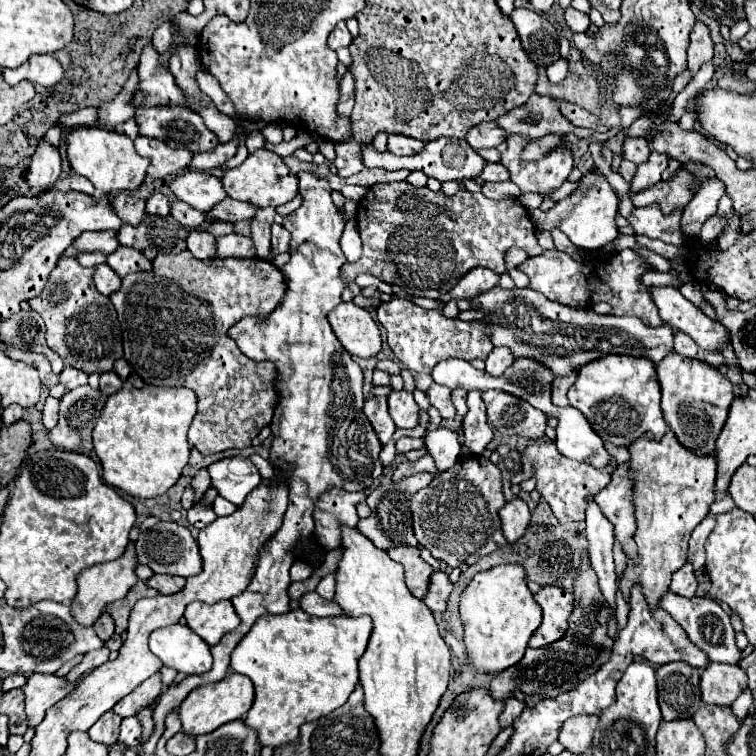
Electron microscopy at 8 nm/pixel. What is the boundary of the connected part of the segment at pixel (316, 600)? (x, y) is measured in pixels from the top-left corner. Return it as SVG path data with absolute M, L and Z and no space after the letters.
M309 592L301 598L301 608L307 614L315 614L315 616L343 616L345 614L335 600L325 600L315 592Z

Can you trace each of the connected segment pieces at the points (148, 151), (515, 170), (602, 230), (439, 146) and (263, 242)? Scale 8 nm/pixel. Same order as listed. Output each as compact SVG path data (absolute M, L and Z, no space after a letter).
M145 136L135 138L135 150L139 152L139 156L151 160L147 168L147 176L151 178L175 176L181 170L185 170L193 158L193 152L187 152L185 148L169 148L161 140L145 138Z
M511 134L507 144L507 152L501 154L501 164L511 172L511 180L521 188L521 192L539 192L549 194L559 188L573 170L571 150L565 144L549 152L545 158L537 162L523 162L521 152L531 140Z
M589 172L581 178L581 186L565 200L557 202L549 212L541 212L539 208L529 212L535 226L543 230L559 228L567 238L581 250L597 250L605 244L611 244L617 238L617 226L615 226L615 214L617 214L617 194L609 186L607 178L599 172Z
M439 138L433 142L427 142L425 148L421 148L421 152L417 152L415 156L395 156L391 152L377 152L371 142L365 144L361 148L361 158L365 168L383 168L383 170L419 170L423 172L427 178L435 178L439 182L447 182L447 180L475 180L479 176L479 172L483 172L487 160L483 160L479 154L475 154L475 150L459 138Z
M259 208L255 216L251 218L251 240L257 250L257 258L267 260L269 258L269 246L271 246L271 224L273 224L275 208Z

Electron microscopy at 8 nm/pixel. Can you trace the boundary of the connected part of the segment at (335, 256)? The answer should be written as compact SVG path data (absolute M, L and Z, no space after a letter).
M299 172L297 178L303 202L283 222L283 226L291 232L291 260L279 268L287 282L285 298L269 314L267 322L251 318L241 320L229 328L229 336L237 342L239 350L247 358L271 360L277 368L279 376L275 380L275 388L279 392L279 402L271 420L273 442L269 448L269 460L275 468L277 480L279 472L285 472L285 478L279 482L289 488L289 506L283 526L259 554L259 564L249 586L243 594L231 600L235 612L241 618L241 624L233 632L227 632L221 642L211 648L213 668L199 676L187 676L181 684L169 686L159 696L159 704L153 712L155 732L143 746L143 750L149 754L155 752L155 744L163 734L163 720L167 712L177 708L193 688L225 678L231 650L251 630L255 620L263 614L285 614L291 610L287 594L291 584L289 568L295 562L291 548L295 548L303 536L313 534L315 524L311 514L315 498L329 488L343 488L349 492L365 490L383 472L383 464L379 460L383 444L379 442L371 422L363 416L363 372L343 350L327 320L327 312L341 302L341 292L345 288L339 278L339 270L347 258L339 246L339 240L345 222L357 208L357 202L347 202L345 214L339 214L331 202L333 190L327 178L319 178L313 172Z

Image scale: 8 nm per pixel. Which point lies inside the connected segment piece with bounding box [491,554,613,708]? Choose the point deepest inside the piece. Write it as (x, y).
(552, 670)

